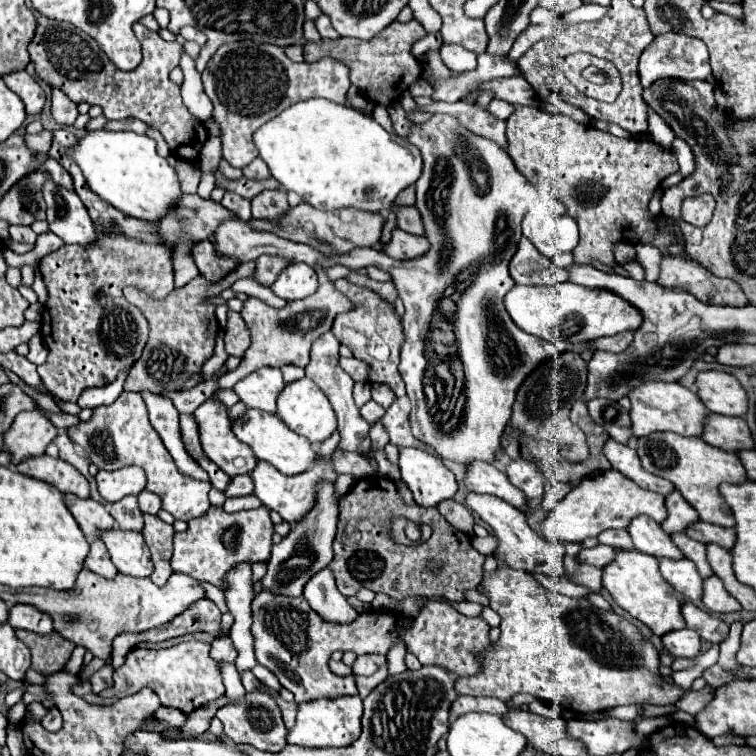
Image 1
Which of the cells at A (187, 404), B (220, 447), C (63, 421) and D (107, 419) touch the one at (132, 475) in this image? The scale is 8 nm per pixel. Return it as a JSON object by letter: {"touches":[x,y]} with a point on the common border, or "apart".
{"A":"apart","B":"apart","C":"apart","D":{"touches":[127,466]}}

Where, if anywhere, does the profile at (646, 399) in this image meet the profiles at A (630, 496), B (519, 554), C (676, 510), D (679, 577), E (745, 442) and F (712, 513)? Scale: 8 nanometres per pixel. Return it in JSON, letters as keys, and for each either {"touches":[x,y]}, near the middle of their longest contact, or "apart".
{"A":"apart","B":"apart","C":"apart","D":"apart","E":{"touches":[702,423]},"F":{"touches":[669,431]}}

